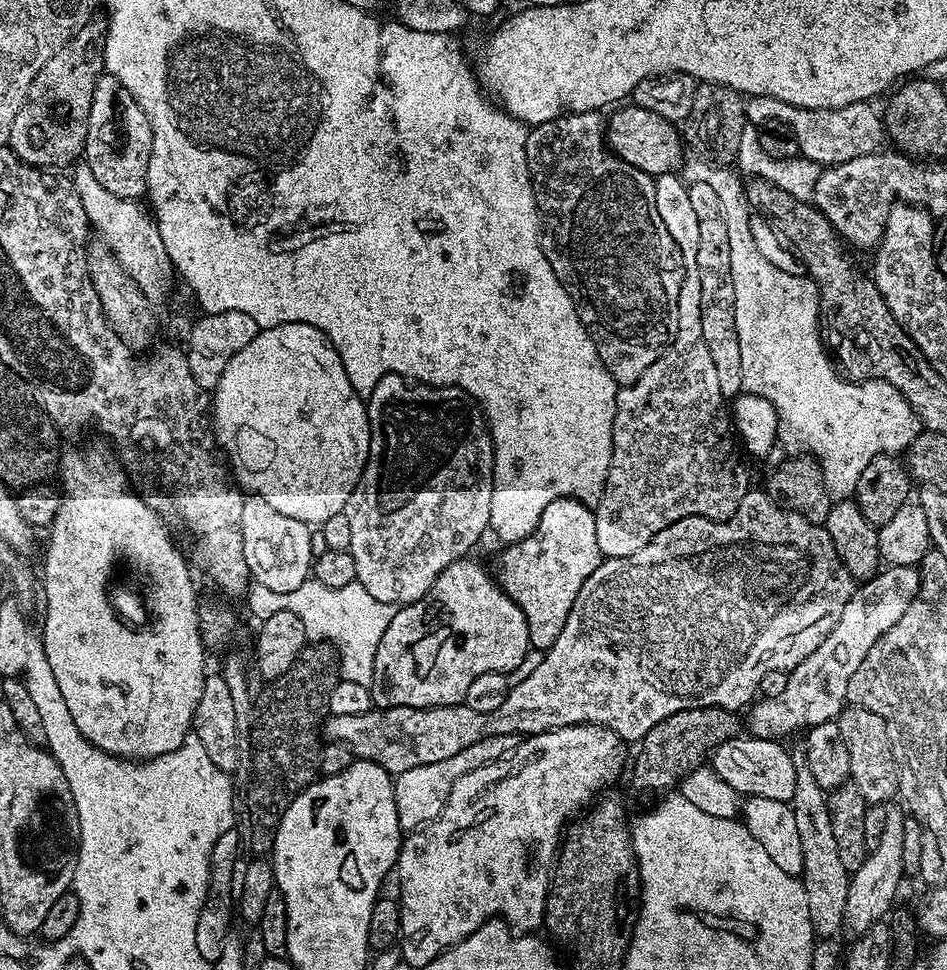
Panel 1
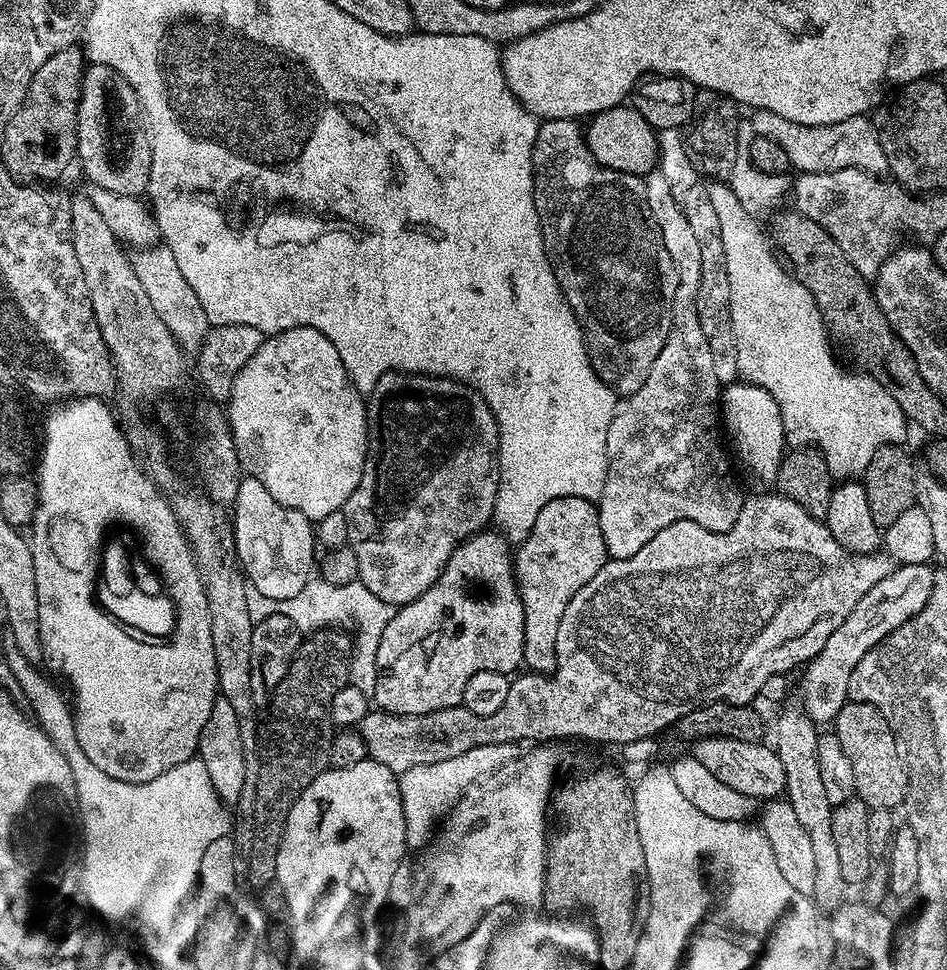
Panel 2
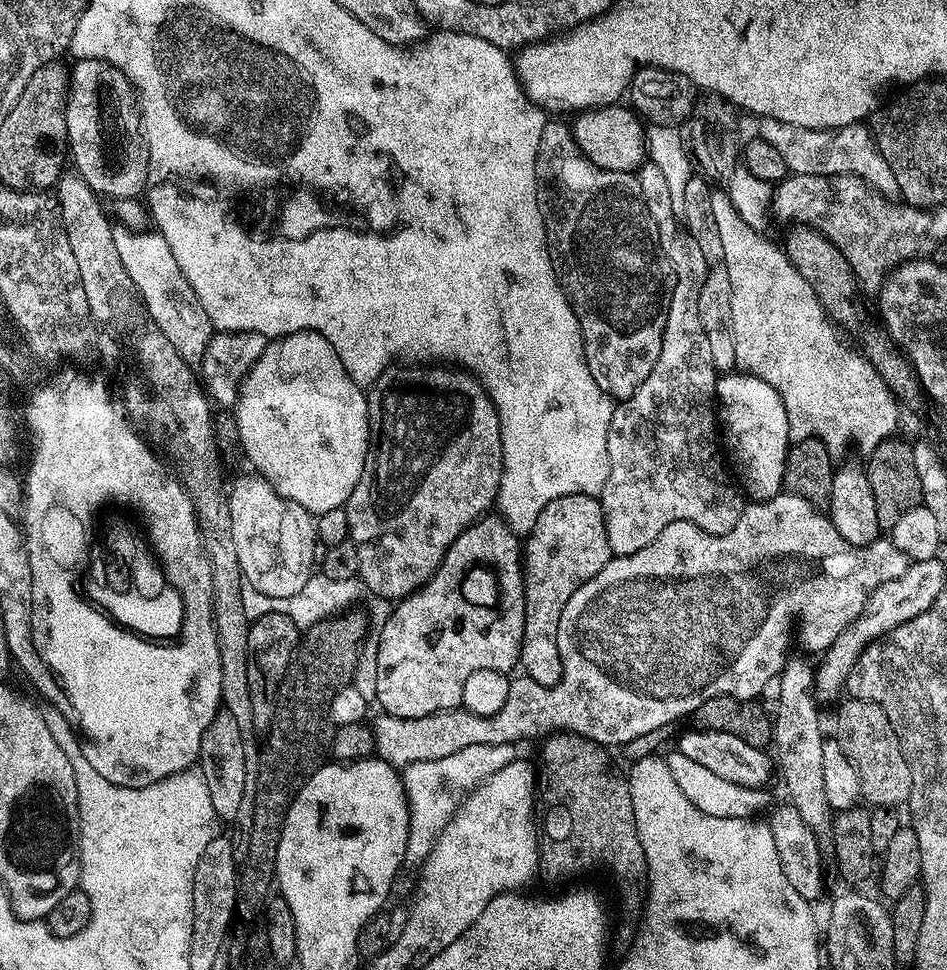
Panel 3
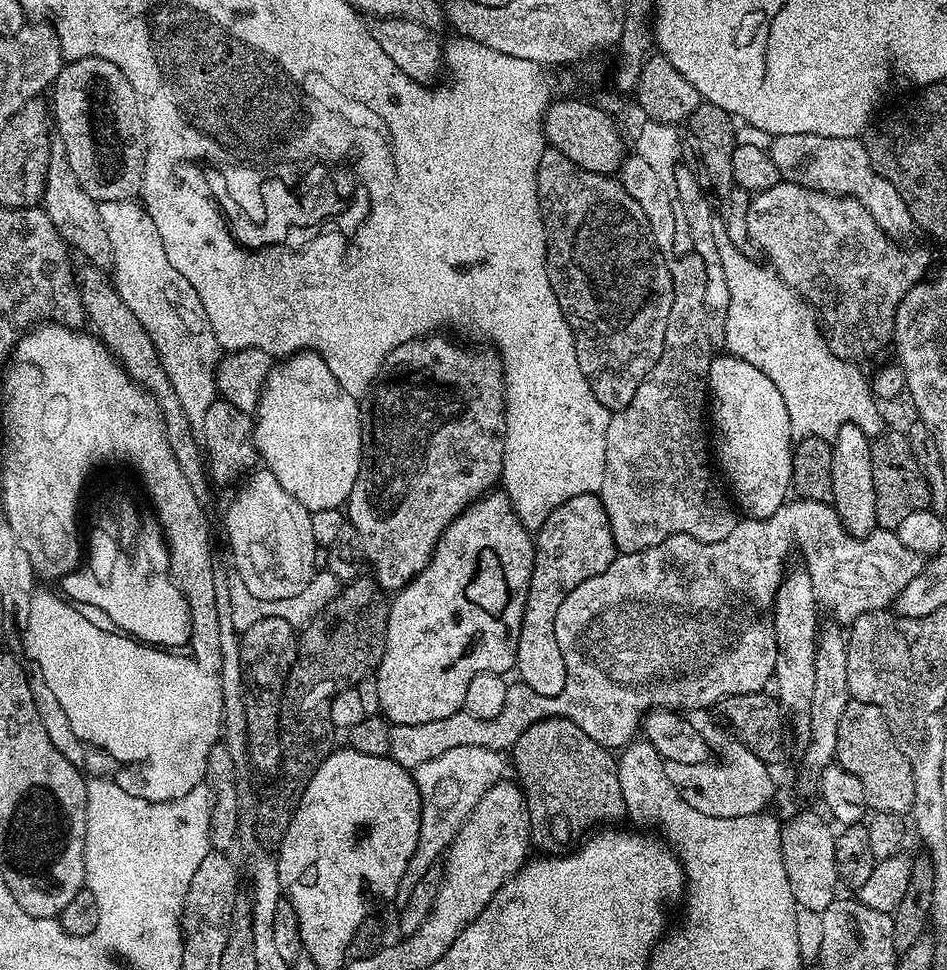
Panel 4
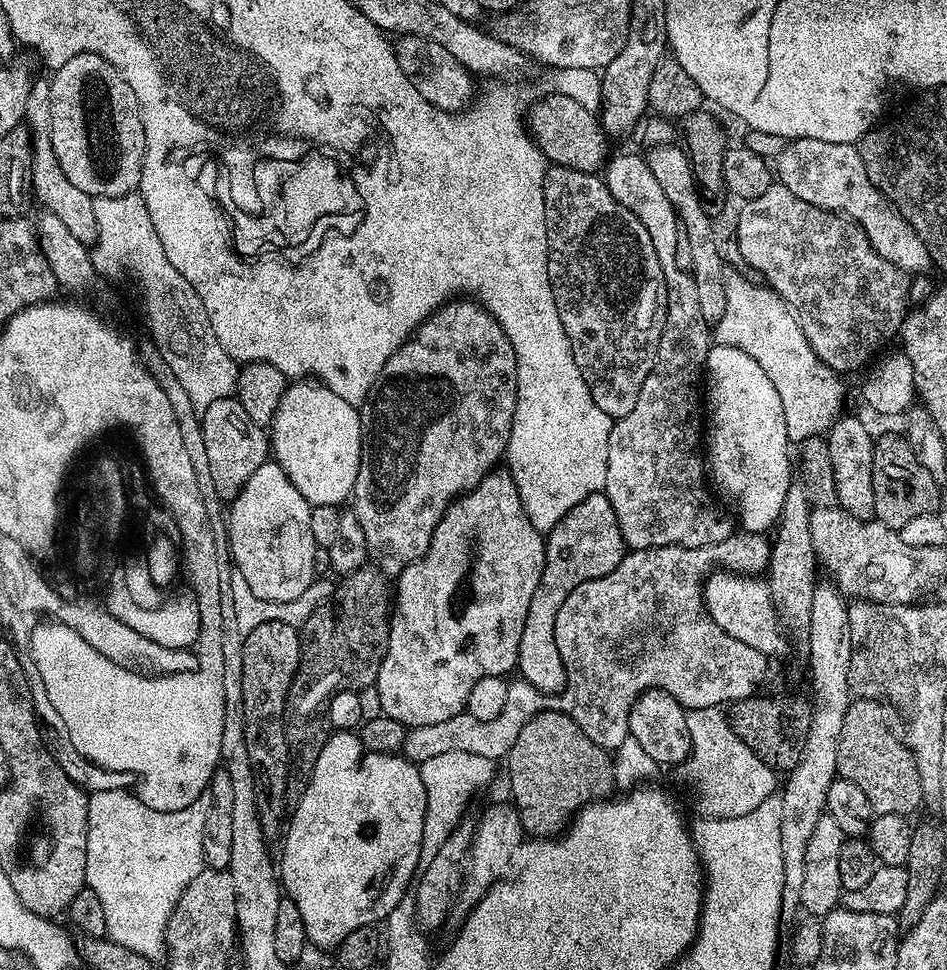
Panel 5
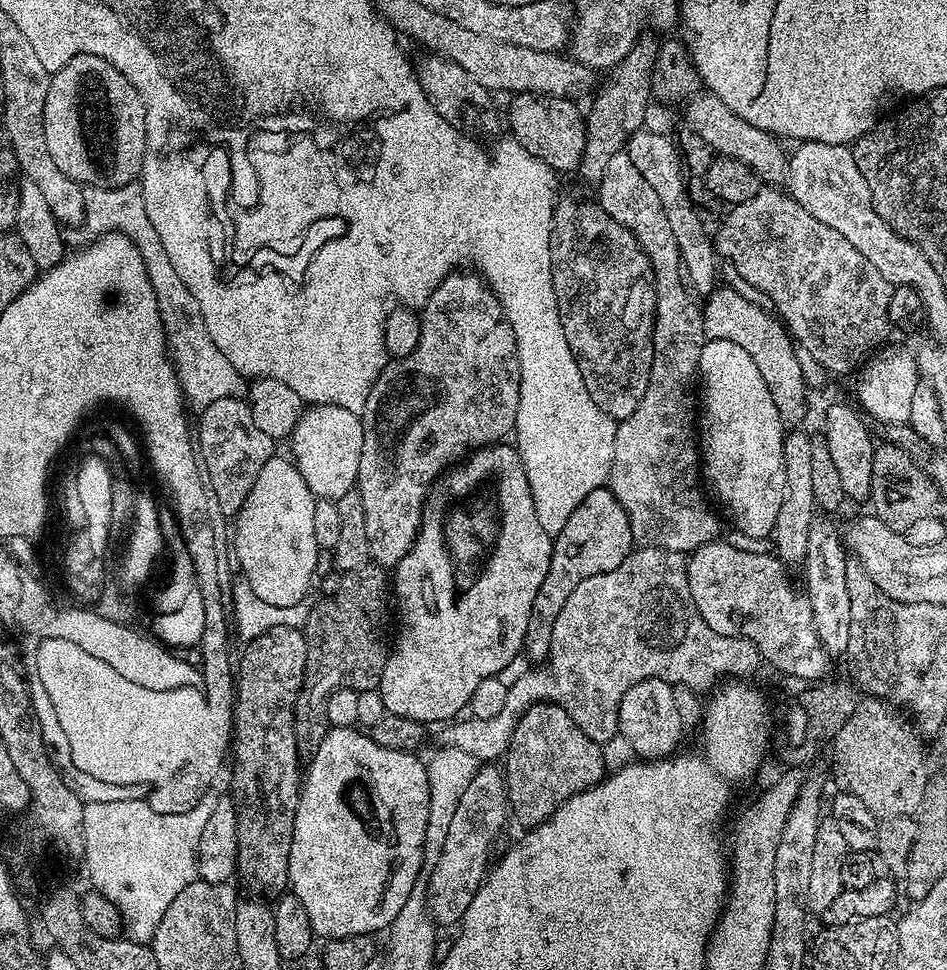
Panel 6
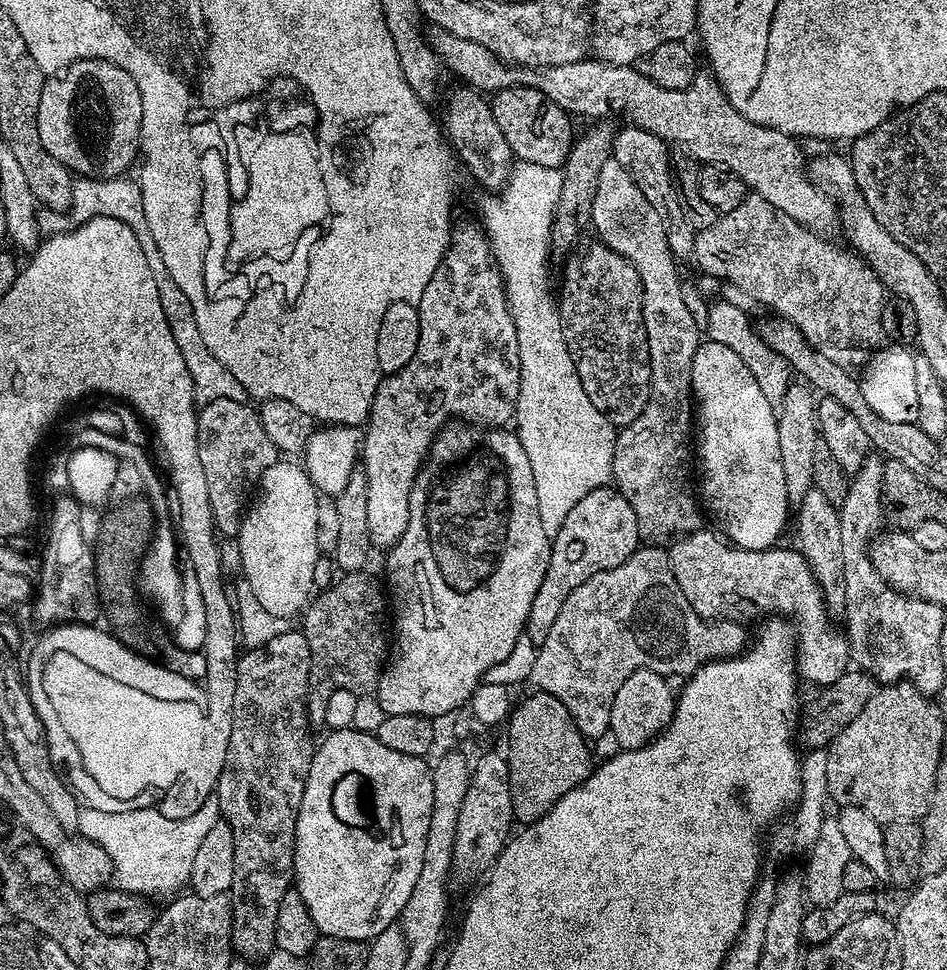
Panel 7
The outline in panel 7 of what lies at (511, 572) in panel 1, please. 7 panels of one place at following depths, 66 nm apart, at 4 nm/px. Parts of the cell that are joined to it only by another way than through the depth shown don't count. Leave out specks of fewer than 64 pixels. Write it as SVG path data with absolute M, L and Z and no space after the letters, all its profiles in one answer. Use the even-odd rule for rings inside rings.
M615 487L590 490L590 494L586 494L574 510L570 510L566 522L562 522L551 541L550 566L546 570L546 578L542 578L542 586L538 586L538 594L534 594L534 606L530 606L528 615L526 636L536 646L546 642L546 634L550 626L554 626L554 618L558 618L562 602L566 602L575 588L582 586L586 578L598 574L603 568L622 566L622 562L626 562L626 558L633 556L641 547L638 514Z

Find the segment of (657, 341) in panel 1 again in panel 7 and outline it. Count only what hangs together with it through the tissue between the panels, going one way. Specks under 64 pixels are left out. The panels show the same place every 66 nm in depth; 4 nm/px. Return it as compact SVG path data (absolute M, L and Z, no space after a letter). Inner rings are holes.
M604 242L573 251L563 261L564 281L558 288L564 341L574 358L586 398L614 426L634 422L650 394L650 358L642 318L642 286L635 266Z

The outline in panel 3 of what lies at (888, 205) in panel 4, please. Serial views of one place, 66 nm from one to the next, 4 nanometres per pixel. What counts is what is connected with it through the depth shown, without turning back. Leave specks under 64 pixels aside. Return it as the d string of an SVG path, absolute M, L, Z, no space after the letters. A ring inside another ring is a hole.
M777 120L759 121L759 139L770 142L774 150L786 162L789 173L794 176L850 176L863 180L873 193L892 202L900 195L898 182L890 166L882 158L876 144L872 141L871 131L863 123L851 124L839 129L840 144L832 144L833 133L823 128L803 128L793 124L782 124Z

